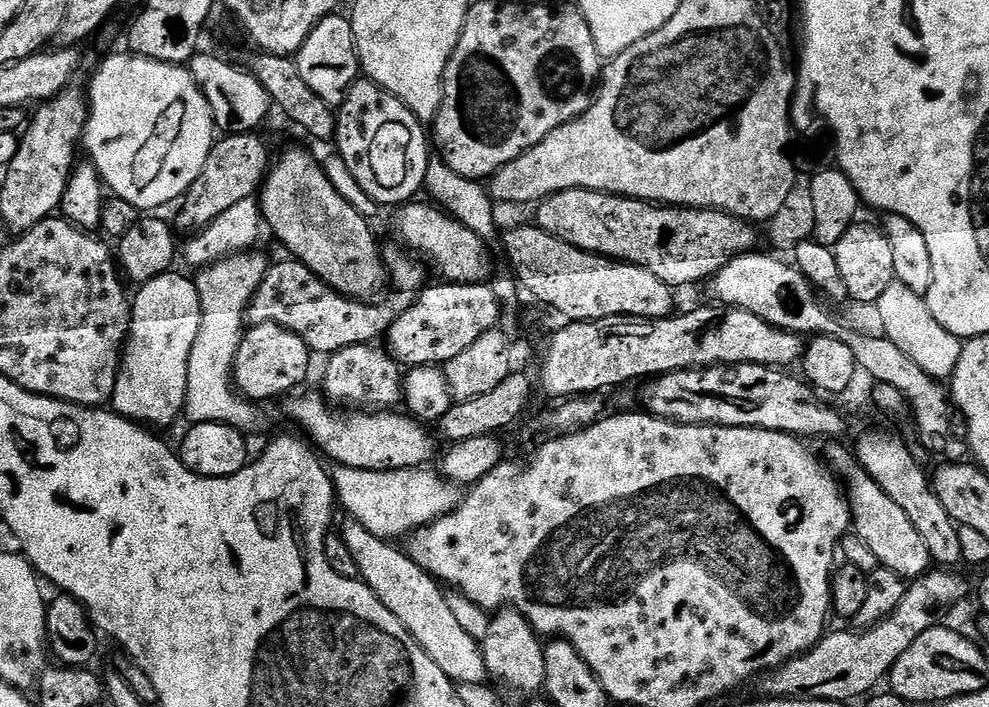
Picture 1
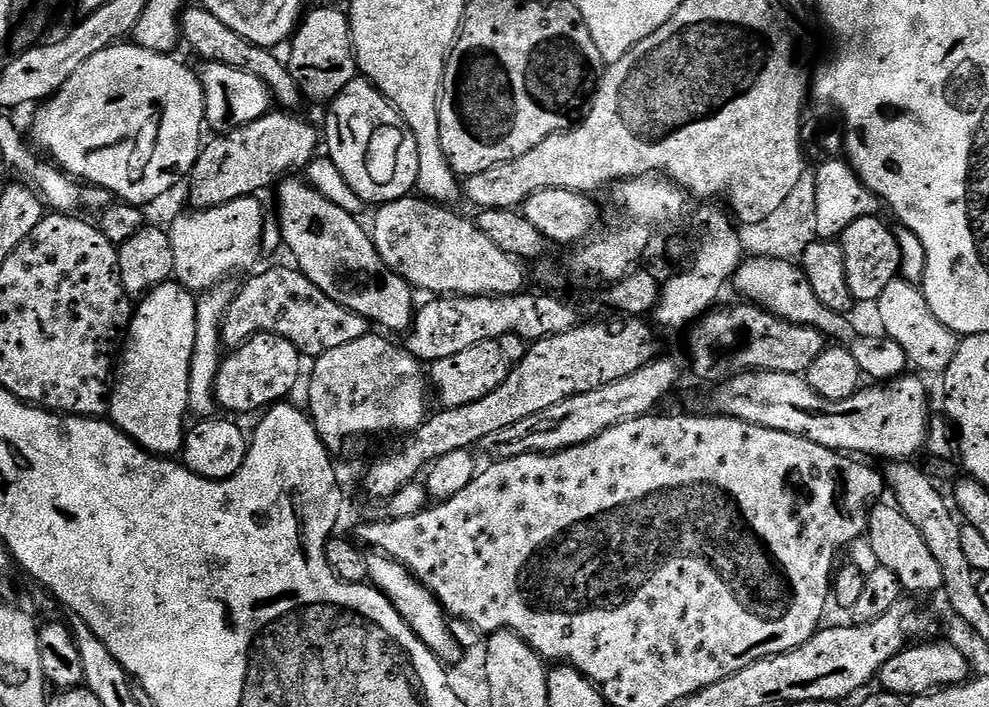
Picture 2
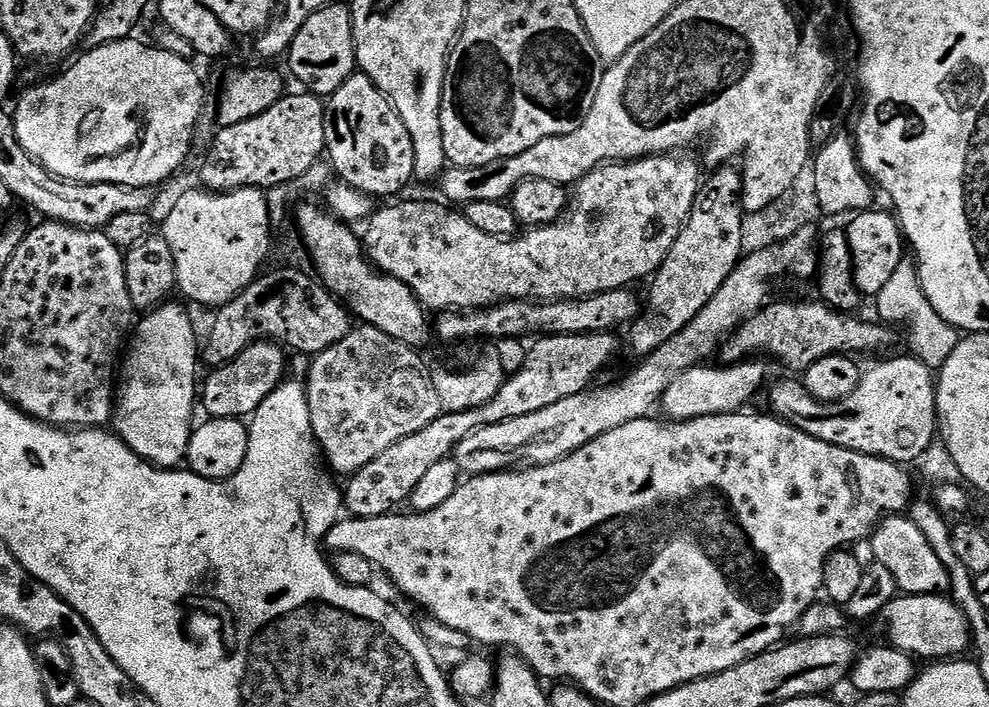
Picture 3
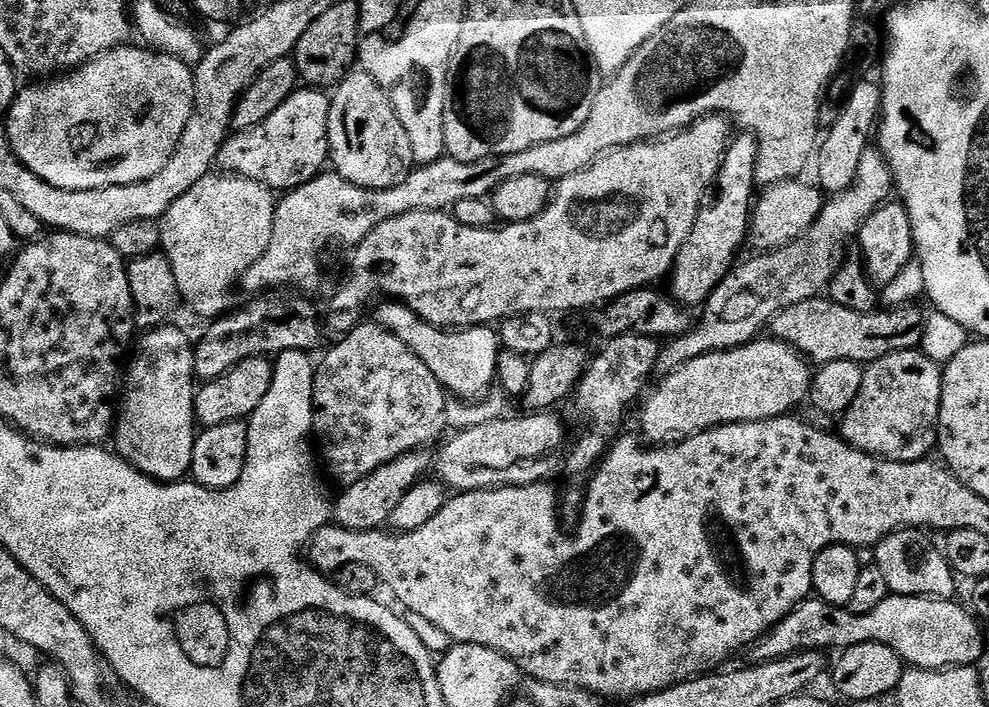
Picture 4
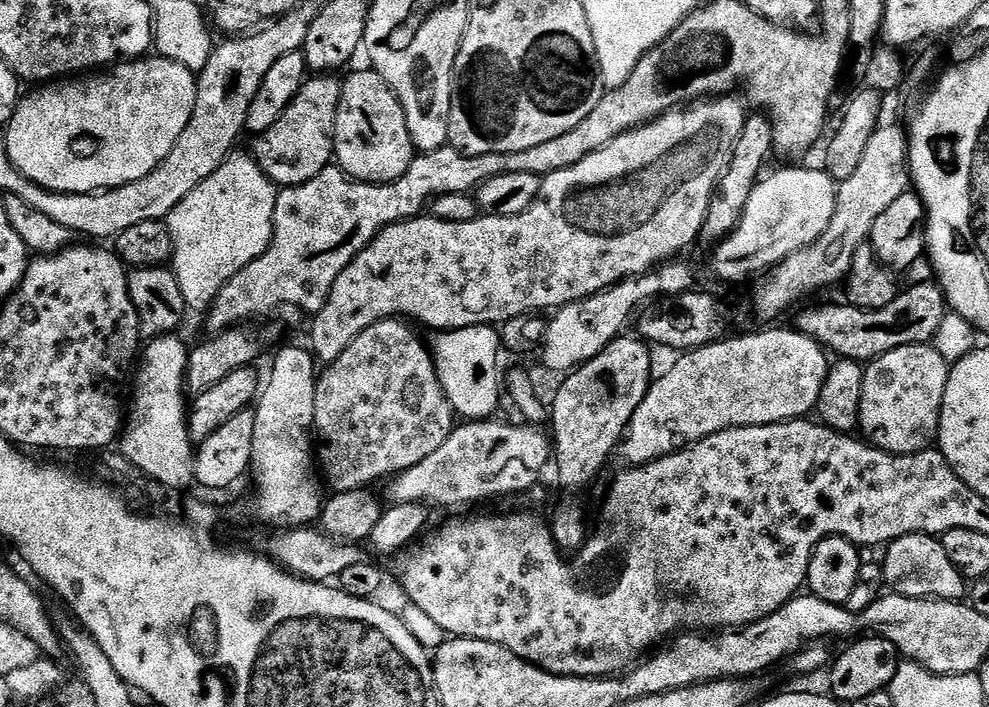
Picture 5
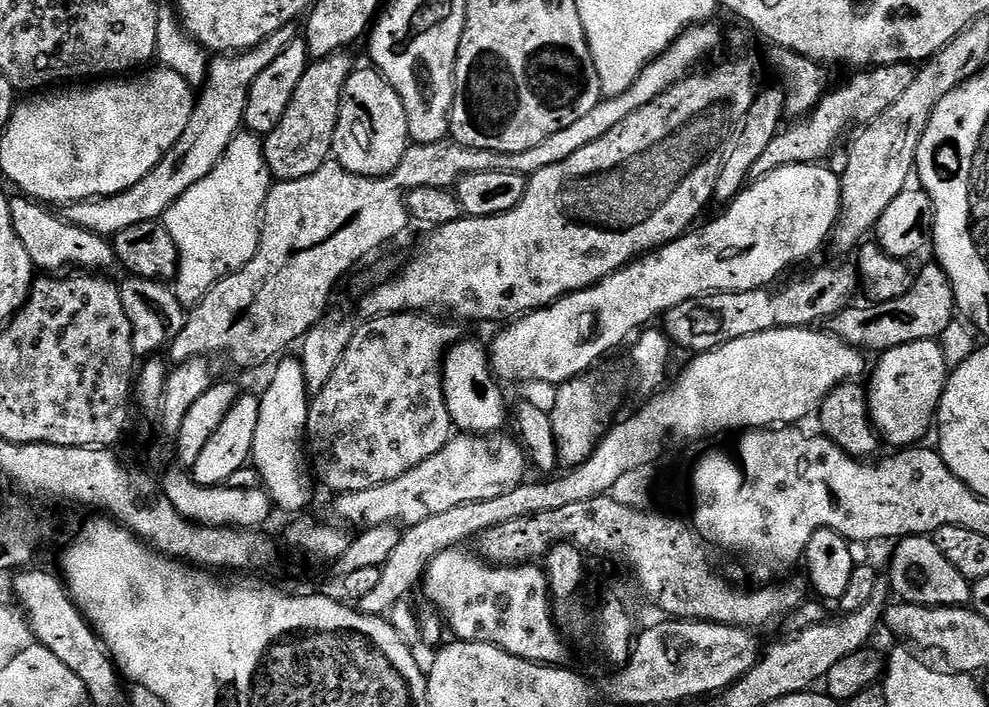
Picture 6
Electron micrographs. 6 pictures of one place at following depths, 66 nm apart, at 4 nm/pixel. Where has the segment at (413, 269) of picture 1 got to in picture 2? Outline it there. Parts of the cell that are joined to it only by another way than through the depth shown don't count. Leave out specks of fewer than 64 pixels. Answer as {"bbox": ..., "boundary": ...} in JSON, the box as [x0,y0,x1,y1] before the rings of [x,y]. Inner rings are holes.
{"bbox":[220,267,370,358],"boundary":[[[295,267],[289,268],[268,268],[265,272],[257,271],[257,276],[249,275],[241,288],[233,295],[232,304],[224,315],[224,322],[220,325],[220,342],[225,349],[235,350],[242,347],[251,336],[257,336],[260,332],[278,334],[290,342],[305,357],[315,358],[326,354],[326,350],[335,350],[337,346],[347,346],[349,342],[354,342],[358,338],[369,335],[370,322],[342,306],[334,298],[322,294],[310,278],[306,278],[303,272]]]}

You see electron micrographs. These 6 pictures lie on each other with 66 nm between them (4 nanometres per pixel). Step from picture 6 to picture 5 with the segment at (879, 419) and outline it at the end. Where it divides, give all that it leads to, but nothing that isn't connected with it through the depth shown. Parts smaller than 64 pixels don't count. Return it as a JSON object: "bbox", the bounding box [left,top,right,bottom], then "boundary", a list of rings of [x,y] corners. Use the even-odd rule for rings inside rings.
{"bbox":[860,343,949,456],"boundary":[[[931,343],[898,346],[898,350],[890,350],[877,360],[871,361],[864,369],[862,382],[862,402],[860,403],[860,427],[863,439],[873,448],[890,452],[893,456],[905,456],[915,452],[923,452],[928,444],[940,435],[940,415],[942,414],[942,398],[946,394],[949,365],[938,354]]]}

